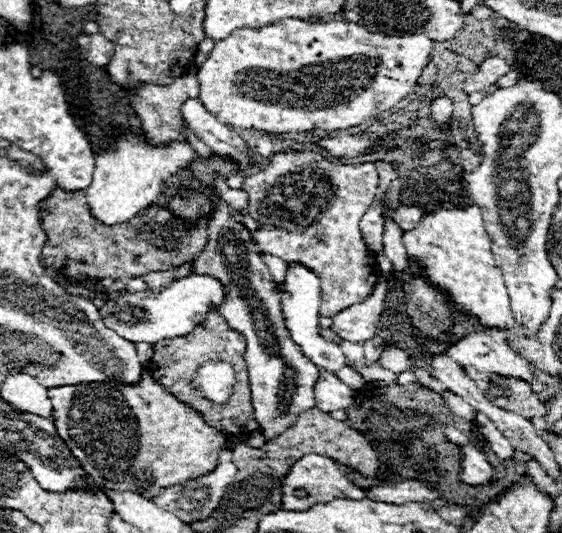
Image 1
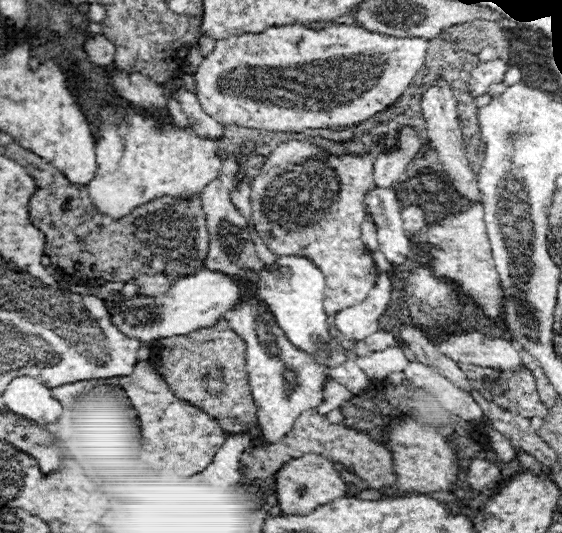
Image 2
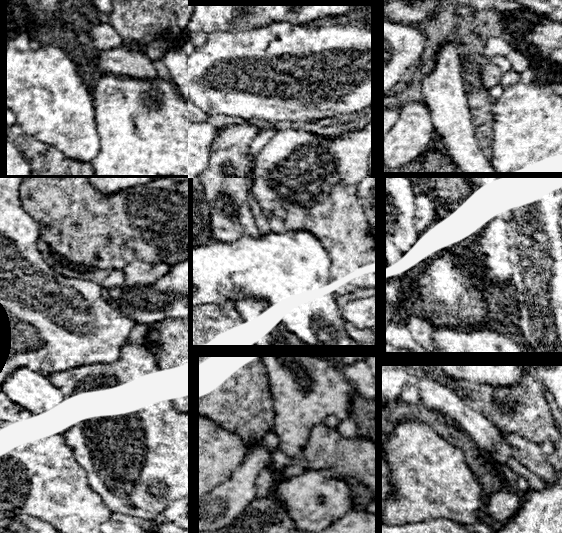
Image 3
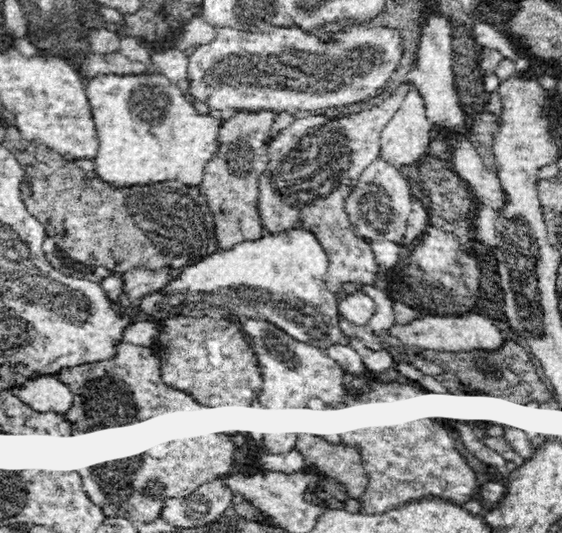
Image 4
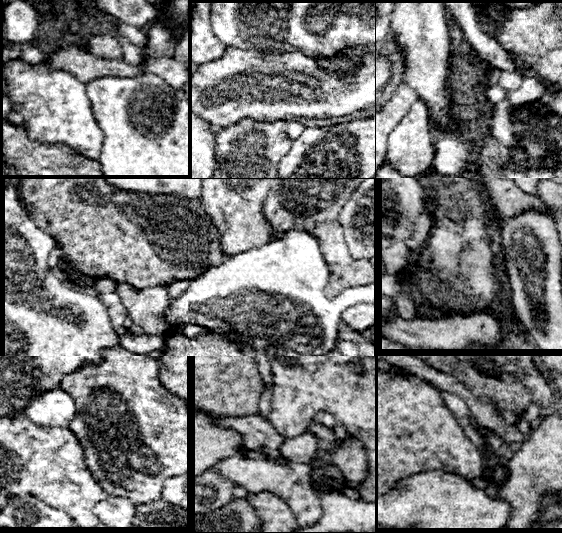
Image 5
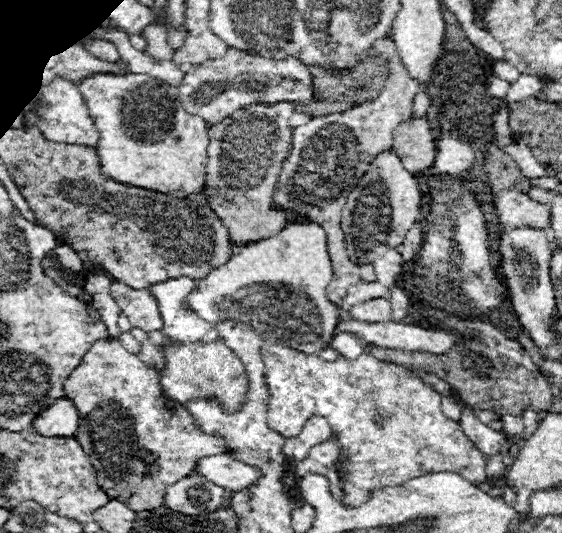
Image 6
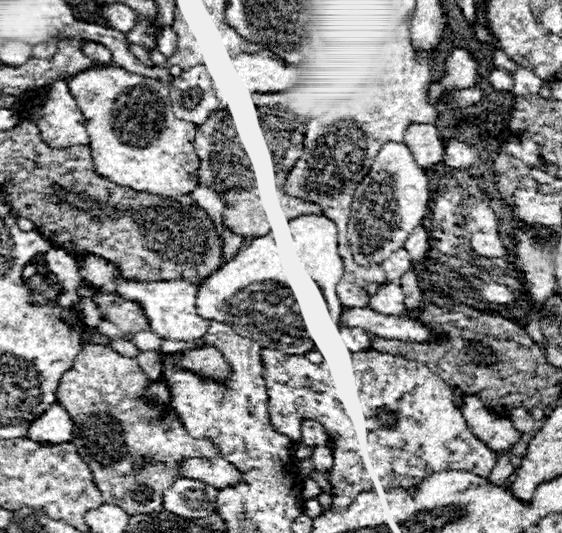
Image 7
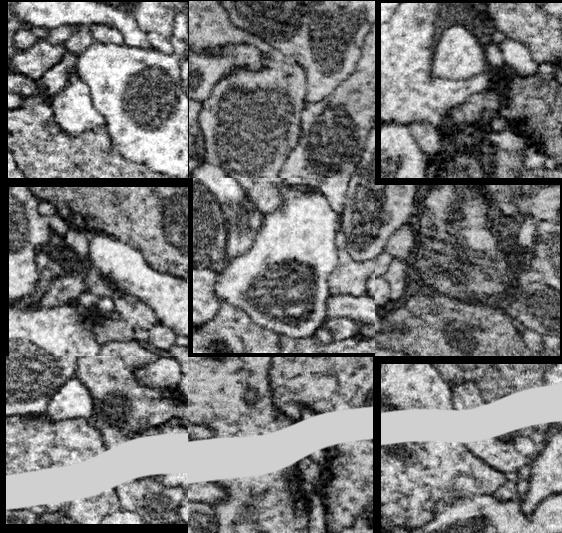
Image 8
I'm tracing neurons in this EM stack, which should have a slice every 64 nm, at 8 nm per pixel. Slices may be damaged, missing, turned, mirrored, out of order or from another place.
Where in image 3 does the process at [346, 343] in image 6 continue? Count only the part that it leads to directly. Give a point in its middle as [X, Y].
[387, 385]

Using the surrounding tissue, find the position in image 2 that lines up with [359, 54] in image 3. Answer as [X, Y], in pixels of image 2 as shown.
[367, 59]

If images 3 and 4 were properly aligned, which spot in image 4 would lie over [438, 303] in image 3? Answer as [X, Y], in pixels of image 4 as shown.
[425, 293]

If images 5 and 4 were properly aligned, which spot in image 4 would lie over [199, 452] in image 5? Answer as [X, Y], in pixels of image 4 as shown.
[192, 466]

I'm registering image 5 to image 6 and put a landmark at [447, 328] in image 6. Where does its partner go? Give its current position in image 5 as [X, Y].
[454, 321]

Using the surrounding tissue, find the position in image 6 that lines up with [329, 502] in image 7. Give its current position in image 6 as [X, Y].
[331, 501]

